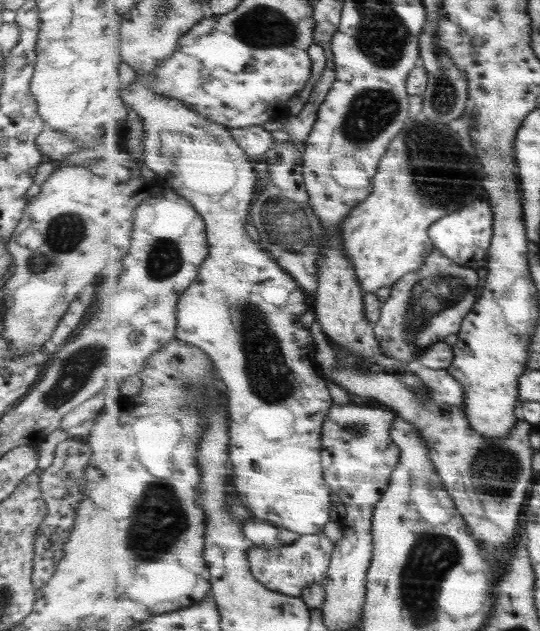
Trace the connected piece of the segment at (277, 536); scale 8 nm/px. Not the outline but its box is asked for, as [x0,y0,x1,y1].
[245,519,302,547]

